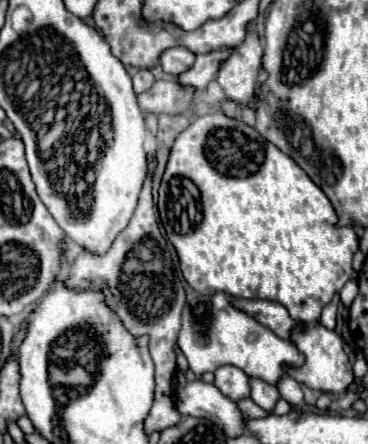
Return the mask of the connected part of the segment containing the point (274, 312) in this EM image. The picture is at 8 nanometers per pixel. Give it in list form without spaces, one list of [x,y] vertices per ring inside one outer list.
[[[232,298],[232,302],[240,310],[256,318],[260,324],[270,328],[282,340],[292,340],[292,332],[298,328],[298,322],[292,320],[292,316],[282,304],[268,300],[238,300],[238,298]]]

